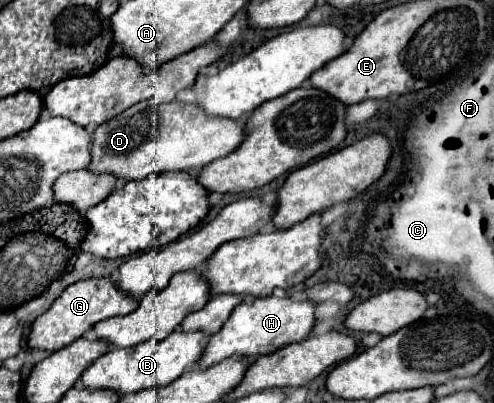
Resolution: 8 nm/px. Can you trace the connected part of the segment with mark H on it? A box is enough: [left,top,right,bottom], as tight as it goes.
[197,295,315,369]

